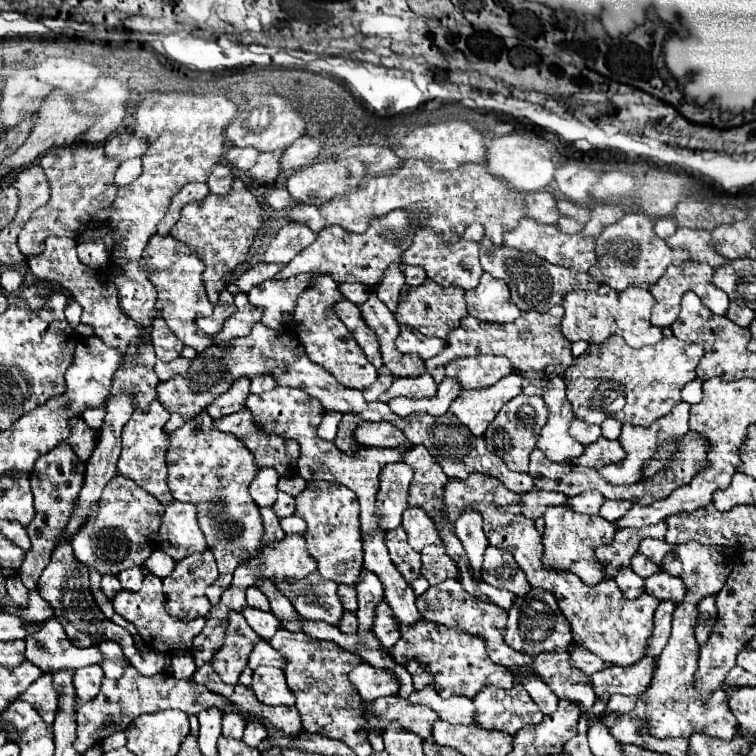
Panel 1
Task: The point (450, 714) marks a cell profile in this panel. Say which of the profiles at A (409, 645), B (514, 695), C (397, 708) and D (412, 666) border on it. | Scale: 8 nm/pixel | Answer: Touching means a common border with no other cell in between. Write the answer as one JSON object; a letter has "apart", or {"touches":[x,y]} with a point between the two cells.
{"A":{"touches":[451,696]},"B":{"touches":[474,712]},"C":{"touches":[426,706]},"D":{"touches":[424,687]}}

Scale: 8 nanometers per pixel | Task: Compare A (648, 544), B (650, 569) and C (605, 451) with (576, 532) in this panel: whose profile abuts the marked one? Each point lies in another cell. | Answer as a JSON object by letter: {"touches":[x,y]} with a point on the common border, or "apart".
{"A":"apart","B":"apart","C":"apart"}

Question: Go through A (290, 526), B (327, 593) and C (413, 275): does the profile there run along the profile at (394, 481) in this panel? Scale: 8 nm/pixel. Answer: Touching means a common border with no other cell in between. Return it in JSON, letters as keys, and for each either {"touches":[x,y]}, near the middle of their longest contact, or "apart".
{"A":"apart","B":"apart","C":"apart"}

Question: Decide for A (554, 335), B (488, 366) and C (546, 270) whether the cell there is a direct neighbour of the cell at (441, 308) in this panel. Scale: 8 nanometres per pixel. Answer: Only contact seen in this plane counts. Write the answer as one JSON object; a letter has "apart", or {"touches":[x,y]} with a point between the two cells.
{"A":{"touches":[456,327]},"B":"apart","C":"apart"}

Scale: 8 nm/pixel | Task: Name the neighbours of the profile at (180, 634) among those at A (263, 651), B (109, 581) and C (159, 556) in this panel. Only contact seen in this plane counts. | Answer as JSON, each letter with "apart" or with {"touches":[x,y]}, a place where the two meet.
{"A":"apart","B":{"touches":[116,593]},"C":{"touches":[155,575]}}

